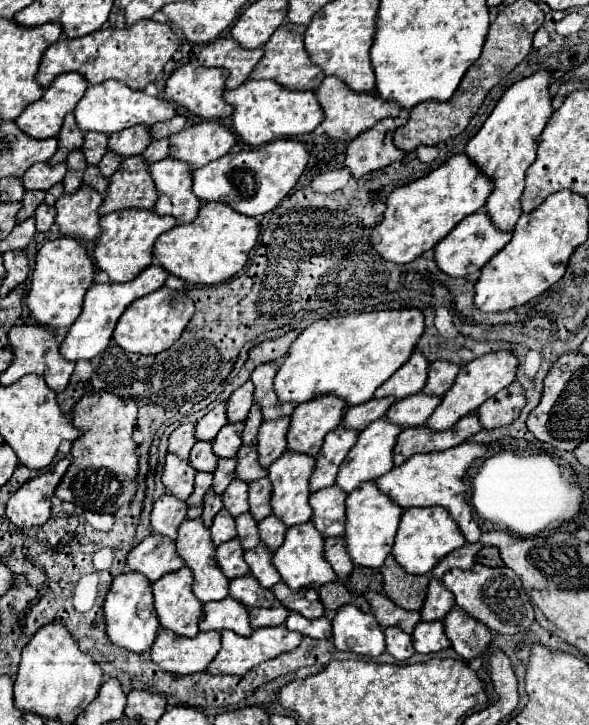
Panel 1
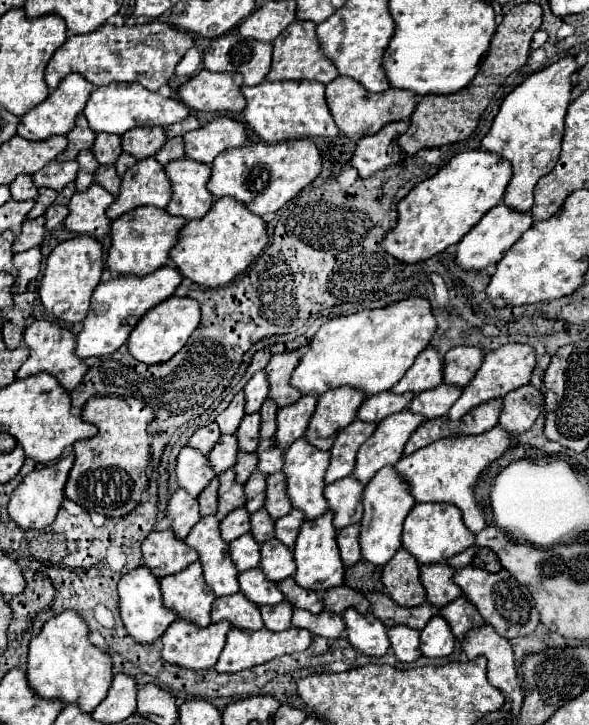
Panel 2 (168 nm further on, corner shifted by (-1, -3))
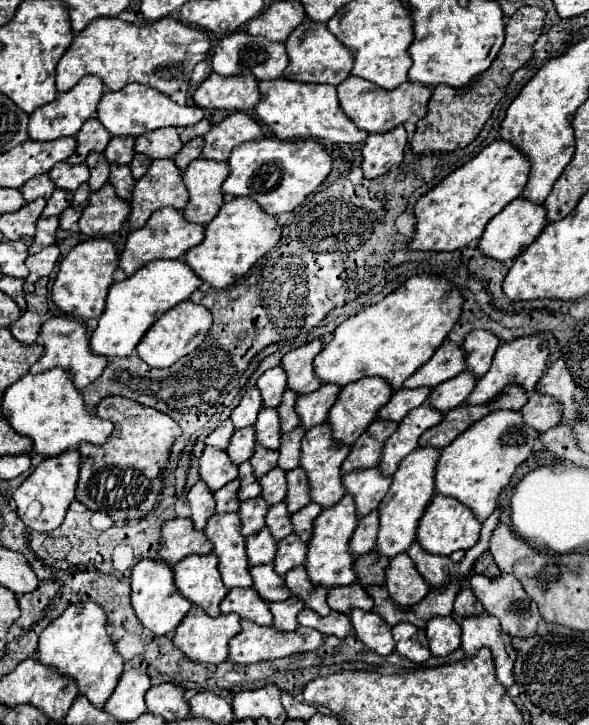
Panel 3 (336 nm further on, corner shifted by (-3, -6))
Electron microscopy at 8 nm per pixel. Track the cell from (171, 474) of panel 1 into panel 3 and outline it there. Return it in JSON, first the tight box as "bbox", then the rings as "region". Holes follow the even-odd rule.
{"bbox":[199,446,239,490],"region":[[[207,446],[199,460],[199,474],[211,490],[219,490],[239,476],[239,466],[231,462],[225,450]]]}

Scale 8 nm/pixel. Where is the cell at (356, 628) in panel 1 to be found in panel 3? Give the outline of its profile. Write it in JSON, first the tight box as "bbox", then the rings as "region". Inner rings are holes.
{"bbox":[351,608,395,656],"region":[[[355,608],[351,612],[351,622],[355,628],[355,636],[379,656],[387,656],[395,650],[391,626],[377,612],[365,612]]]}

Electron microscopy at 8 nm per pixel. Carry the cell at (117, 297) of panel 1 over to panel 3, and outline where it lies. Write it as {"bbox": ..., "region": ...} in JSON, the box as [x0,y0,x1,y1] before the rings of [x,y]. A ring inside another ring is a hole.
{"bbox":[91,260,203,358],"region":[[[155,260],[153,264],[145,264],[137,276],[131,276],[123,282],[111,286],[107,296],[107,306],[99,324],[91,336],[91,350],[115,358],[129,356],[135,346],[141,342],[145,332],[173,306],[189,300],[189,296],[203,284],[197,274],[183,260]]]}

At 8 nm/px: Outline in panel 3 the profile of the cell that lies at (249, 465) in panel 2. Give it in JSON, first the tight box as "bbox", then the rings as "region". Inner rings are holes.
{"bbox":[251,444,279,478],"region":[[[257,444],[255,446],[255,454],[251,458],[255,476],[257,478],[265,476],[269,470],[273,470],[277,466],[277,460],[279,460],[279,452],[277,450],[269,450],[269,448],[263,448],[261,444]]]}

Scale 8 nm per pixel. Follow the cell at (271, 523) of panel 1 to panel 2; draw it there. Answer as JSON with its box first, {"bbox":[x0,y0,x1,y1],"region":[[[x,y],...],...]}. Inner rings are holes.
{"bbox":[275,509,303,549],"region":[[[293,509],[291,513],[287,513],[285,517],[275,521],[275,539],[279,539],[285,547],[291,549],[293,543],[295,543],[297,533],[299,533],[301,523],[303,523],[303,513]]]}

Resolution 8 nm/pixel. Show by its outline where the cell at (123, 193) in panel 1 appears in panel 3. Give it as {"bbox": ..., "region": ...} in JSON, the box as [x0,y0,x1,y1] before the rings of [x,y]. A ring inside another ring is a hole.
{"bbox":[131,160,189,228],"region":[[[153,160],[149,172],[137,180],[131,200],[131,228],[143,228],[155,210],[173,206],[183,210],[189,202],[189,192],[183,182],[183,172],[173,160]]]}

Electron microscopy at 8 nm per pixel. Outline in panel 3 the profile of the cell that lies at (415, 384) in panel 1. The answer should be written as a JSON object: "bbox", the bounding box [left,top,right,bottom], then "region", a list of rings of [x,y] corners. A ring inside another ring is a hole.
{"bbox":[403,340,467,388],"region":[[[445,340],[441,348],[435,352],[435,356],[403,382],[403,388],[419,388],[419,386],[435,388],[437,384],[461,374],[465,368],[467,364],[463,348],[451,340]]]}

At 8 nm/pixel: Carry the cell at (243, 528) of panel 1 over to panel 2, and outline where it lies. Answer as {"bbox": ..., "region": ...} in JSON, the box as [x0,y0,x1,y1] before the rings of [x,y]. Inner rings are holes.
{"bbox":[251,509,275,543],"region":[[[259,509],[257,513],[251,515],[251,535],[255,537],[255,541],[265,543],[269,539],[275,537],[273,533],[273,519],[269,517],[269,513],[265,509]]]}

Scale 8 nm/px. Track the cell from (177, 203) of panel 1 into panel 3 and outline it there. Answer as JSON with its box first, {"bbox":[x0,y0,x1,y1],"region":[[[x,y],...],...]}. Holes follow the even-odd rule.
{"bbox":[183,158,227,224],"region":[[[197,158],[189,164],[189,168],[183,172],[183,180],[191,194],[191,200],[183,210],[185,220],[195,224],[209,224],[217,216],[223,204],[221,184],[227,176],[227,162],[211,162],[205,158]]]}

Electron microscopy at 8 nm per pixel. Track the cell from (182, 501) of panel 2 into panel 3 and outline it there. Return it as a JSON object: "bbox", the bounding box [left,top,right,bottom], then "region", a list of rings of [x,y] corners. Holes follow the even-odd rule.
{"bbox":[187,480,215,530],"region":[[[199,480],[187,494],[187,502],[191,504],[191,518],[197,530],[203,530],[207,526],[207,520],[215,514],[215,498],[209,486]]]}

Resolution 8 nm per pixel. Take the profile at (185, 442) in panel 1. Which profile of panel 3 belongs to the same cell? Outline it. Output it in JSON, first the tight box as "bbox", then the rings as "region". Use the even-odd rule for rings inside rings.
{"bbox":[205,420,235,448],"region":[[[225,420],[217,430],[213,430],[213,432],[205,438],[205,444],[207,444],[207,446],[213,446],[213,448],[227,448],[233,432],[235,432],[233,422],[231,422],[231,420]]]}

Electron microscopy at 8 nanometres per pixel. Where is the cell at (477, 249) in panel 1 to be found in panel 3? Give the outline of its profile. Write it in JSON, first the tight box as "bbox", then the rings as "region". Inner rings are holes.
{"bbox":[479,196,547,262],"region":[[[519,196],[515,198],[511,204],[507,204],[485,228],[485,234],[481,238],[479,250],[489,256],[495,258],[499,262],[507,262],[507,260],[515,260],[523,250],[527,250],[527,246],[543,232],[543,228],[547,226],[547,212],[543,204],[531,204],[531,200]]]}

